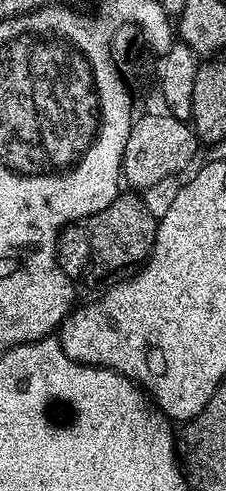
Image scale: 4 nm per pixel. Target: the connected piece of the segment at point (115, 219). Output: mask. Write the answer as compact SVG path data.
M138 193L119 194L100 213L91 215L88 220L90 232L90 258L92 260L92 275L98 279L106 279L109 275L118 275L129 267L138 269L150 257L150 250L154 247L158 220L154 218L151 204L146 204Z

